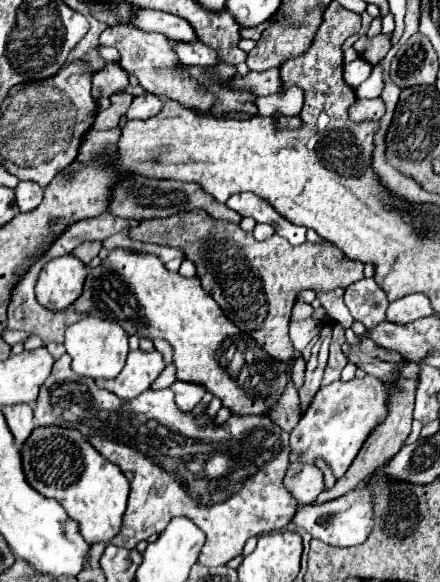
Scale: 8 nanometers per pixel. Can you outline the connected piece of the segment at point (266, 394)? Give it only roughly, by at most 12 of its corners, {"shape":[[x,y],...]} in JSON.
{"shape":[[115,249],[77,311],[161,337],[177,379],[269,415],[291,363],[245,337],[197,277]]}

